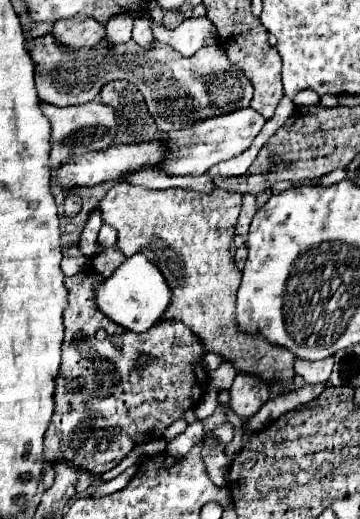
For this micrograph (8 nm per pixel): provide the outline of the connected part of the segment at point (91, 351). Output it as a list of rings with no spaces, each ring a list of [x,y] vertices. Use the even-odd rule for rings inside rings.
[[[94,271],[66,277],[68,305],[64,309],[62,363],[56,375],[54,415],[44,435],[44,463],[52,465],[52,459],[68,459],[84,471],[102,475],[116,467],[136,445],[160,439],[166,427],[180,419],[186,409],[194,409],[206,391],[208,375],[202,365],[206,351],[184,323],[160,321],[146,333],[132,333],[98,311],[92,289],[96,281]],[[178,367],[190,367],[190,373],[178,373]]]

